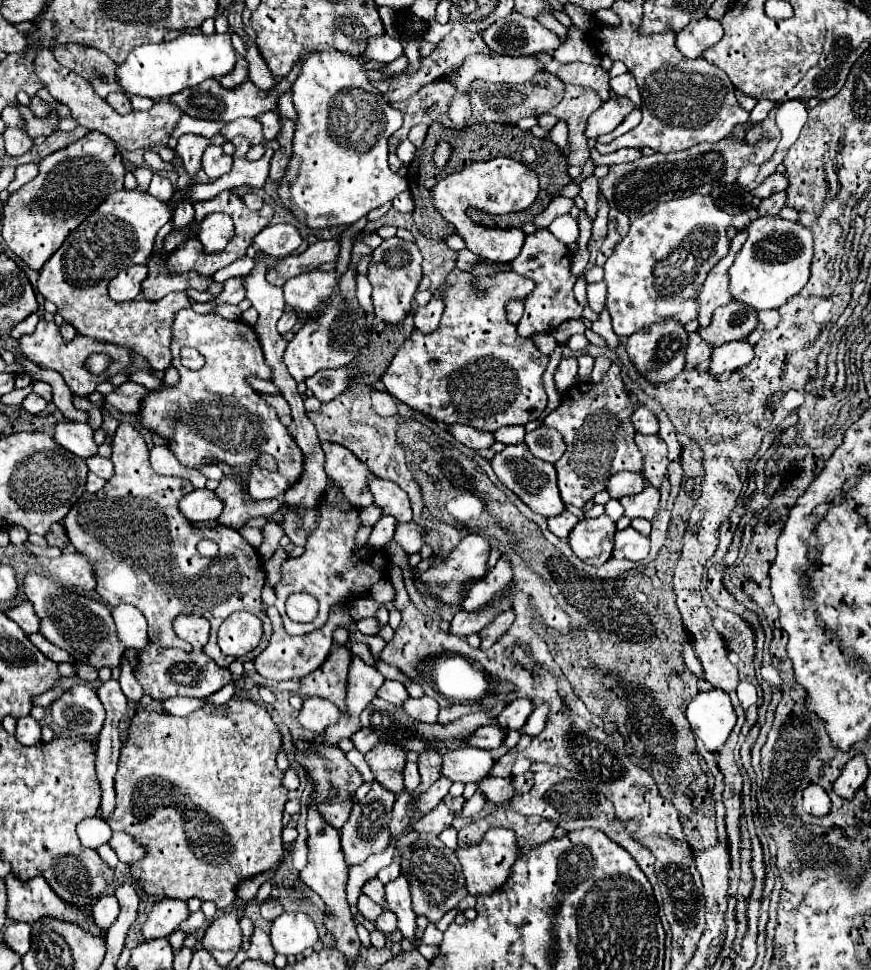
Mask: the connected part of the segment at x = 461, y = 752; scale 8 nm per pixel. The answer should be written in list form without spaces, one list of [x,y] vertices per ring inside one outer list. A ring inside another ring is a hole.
[[[478,747],[448,751],[442,759],[442,775],[460,783],[478,783],[490,775],[492,767],[494,759],[490,751]]]

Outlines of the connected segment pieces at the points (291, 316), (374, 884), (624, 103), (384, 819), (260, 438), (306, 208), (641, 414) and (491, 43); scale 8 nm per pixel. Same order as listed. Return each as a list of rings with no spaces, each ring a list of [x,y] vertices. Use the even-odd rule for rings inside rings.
[[[288,311],[288,313],[284,313],[284,315],[280,317],[280,321],[278,321],[278,333],[286,333],[286,331],[290,331],[298,321],[300,321],[300,317],[298,317],[296,311]]]
[[[370,879],[370,881],[364,885],[364,893],[366,893],[374,903],[378,903],[380,907],[386,909],[386,893],[384,893],[384,885],[382,885],[378,879]]]
[[[626,97],[608,99],[606,103],[602,103],[600,109],[596,109],[590,115],[590,121],[588,121],[588,127],[586,127],[586,137],[596,139],[602,133],[614,131],[632,109],[634,109],[634,103]]]
[[[374,781],[370,793],[358,801],[346,821],[346,825],[340,829],[340,843],[342,843],[342,851],[344,851],[344,859],[346,863],[352,865],[362,865],[370,855],[374,853],[384,853],[390,841],[390,829],[388,823],[392,819],[392,805],[394,805],[396,795],[382,789],[382,785],[378,785]]]
[[[182,309],[178,317],[174,319],[174,341],[172,341],[172,365],[180,373],[180,381],[176,387],[162,385],[158,391],[152,391],[150,397],[142,403],[140,419],[142,423],[154,431],[154,433],[170,433],[168,445],[176,453],[178,461],[184,467],[198,467],[204,465],[206,459],[220,459],[226,465],[252,465],[258,453],[270,453],[278,469],[274,473],[252,467],[252,475],[248,479],[248,493],[254,499],[276,499],[284,495],[294,483],[300,481],[300,475],[304,473],[304,453],[288,433],[288,429],[278,421],[274,409],[262,401],[256,391],[244,381],[248,375],[256,375],[260,379],[270,379],[270,369],[264,365],[262,347],[258,345],[258,335],[252,327],[248,327],[242,321],[228,321],[214,313],[210,315],[198,315],[192,309]],[[182,347],[194,347],[206,357],[206,365],[200,371],[190,371],[180,363],[180,349]]]
[[[388,35],[372,37],[368,41],[366,53],[360,57],[352,57],[340,51],[322,51],[322,53],[306,53],[302,57],[302,73],[292,85],[292,101],[298,113],[296,131],[292,141],[292,157],[284,171],[284,177],[276,183],[276,193],[284,209],[288,209],[300,223],[310,229],[328,229],[338,225],[352,225],[354,221],[366,217],[372,209],[392,201],[400,193],[409,190],[406,177],[400,177],[388,167],[388,137],[402,127],[402,113],[370,85],[364,75],[362,63],[368,59],[392,63],[402,55],[400,39],[392,39]]]
[[[638,405],[634,415],[632,415],[632,421],[634,421],[634,427],[638,433],[646,433],[646,435],[656,435],[658,429],[660,429],[660,423],[658,423],[658,417],[654,417],[654,413],[644,407],[644,405]]]
[[[516,11],[508,19],[498,19],[480,35],[488,49],[500,55],[538,55],[560,47],[560,39],[552,31]]]

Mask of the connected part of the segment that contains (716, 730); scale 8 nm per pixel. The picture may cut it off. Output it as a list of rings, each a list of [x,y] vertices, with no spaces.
[[[720,689],[700,691],[688,703],[686,717],[694,735],[712,753],[722,749],[736,725],[736,713],[730,703],[730,697]]]

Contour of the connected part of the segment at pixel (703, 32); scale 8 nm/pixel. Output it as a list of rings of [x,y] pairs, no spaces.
[[[704,17],[702,21],[690,21],[682,31],[676,35],[676,45],[688,59],[698,59],[704,51],[716,45],[722,39],[722,25],[716,19]]]

